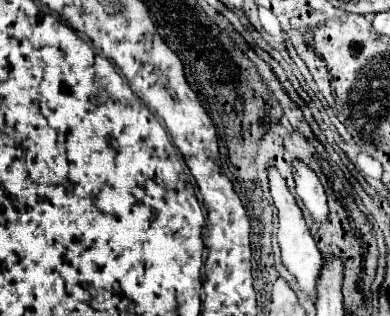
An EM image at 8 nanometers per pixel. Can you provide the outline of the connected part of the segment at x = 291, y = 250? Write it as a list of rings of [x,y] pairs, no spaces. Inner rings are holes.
[[[268,167],[268,181],[270,181],[270,195],[274,199],[274,205],[278,209],[278,245],[282,249],[282,263],[288,267],[288,271],[292,275],[296,275],[298,285],[312,297],[316,299],[316,277],[318,271],[322,267],[322,253],[316,247],[314,237],[310,235],[310,229],[302,217],[302,211],[294,199],[294,195],[290,193],[286,179],[278,173],[276,167]]]

